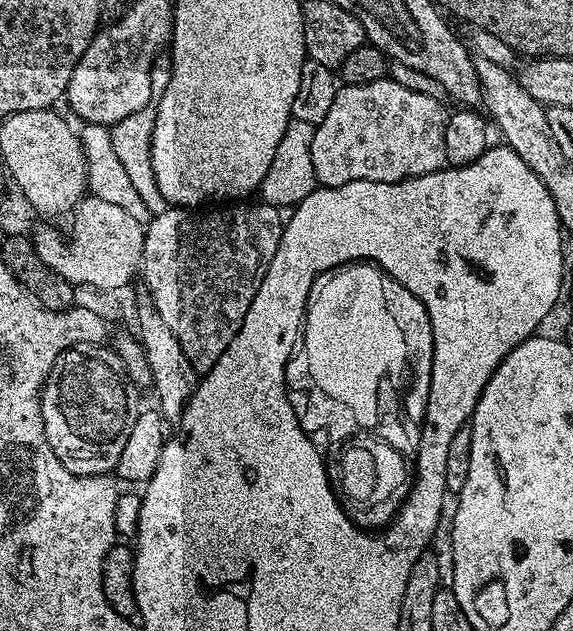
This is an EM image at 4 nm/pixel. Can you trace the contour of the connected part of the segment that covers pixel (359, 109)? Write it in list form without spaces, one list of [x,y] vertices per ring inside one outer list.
[[[389,77],[373,83],[341,86],[334,97],[334,105],[330,105],[330,113],[326,113],[322,122],[315,124],[314,141],[310,143],[310,161],[314,161],[317,184],[321,187],[337,187],[363,179],[375,183],[397,183],[439,171],[446,163],[444,126],[449,112],[444,108],[443,102],[406,89]]]

